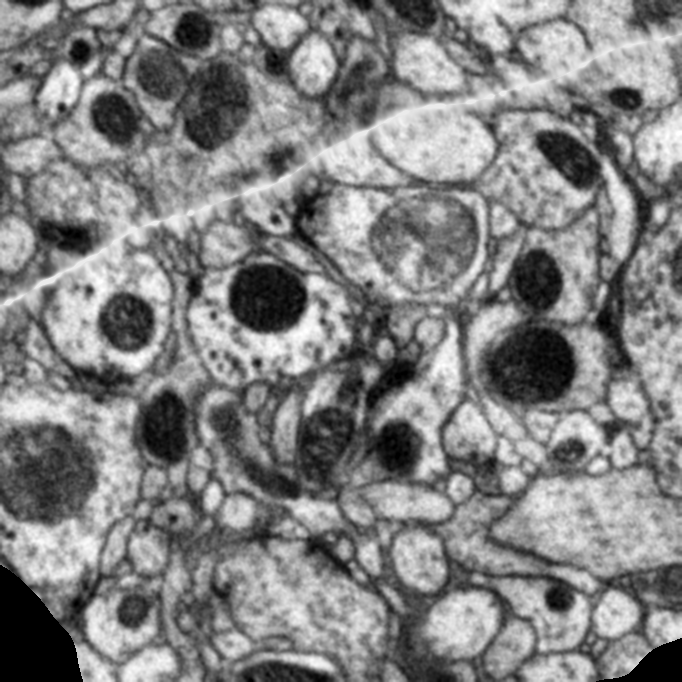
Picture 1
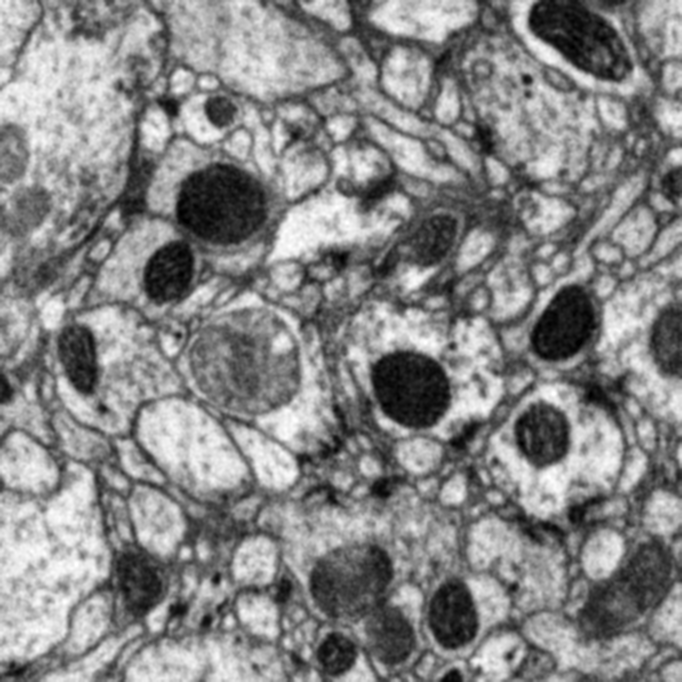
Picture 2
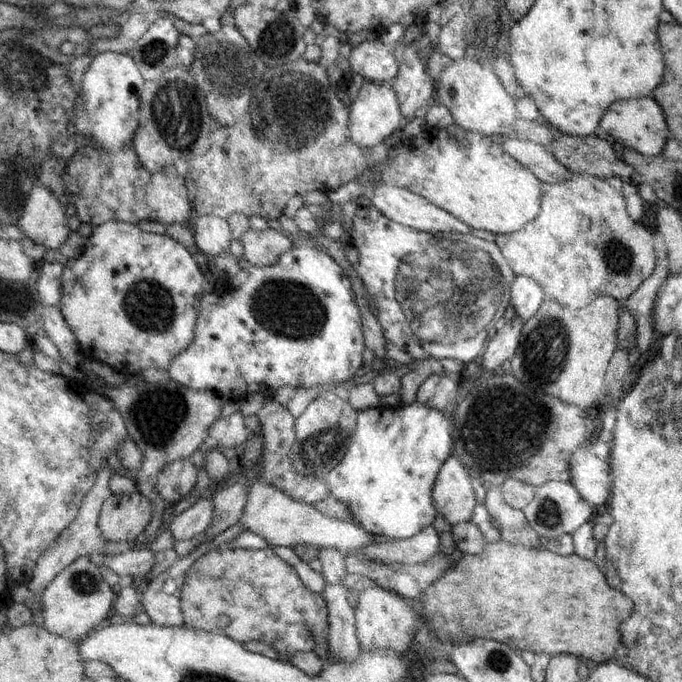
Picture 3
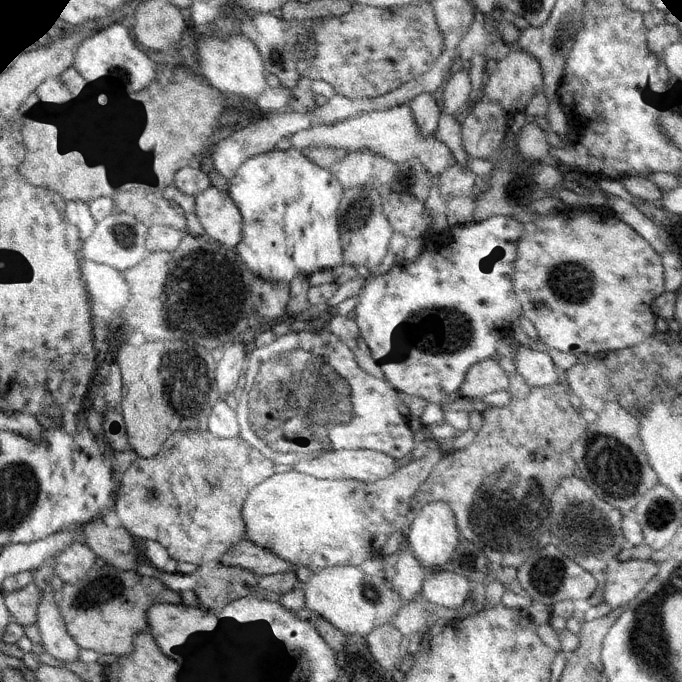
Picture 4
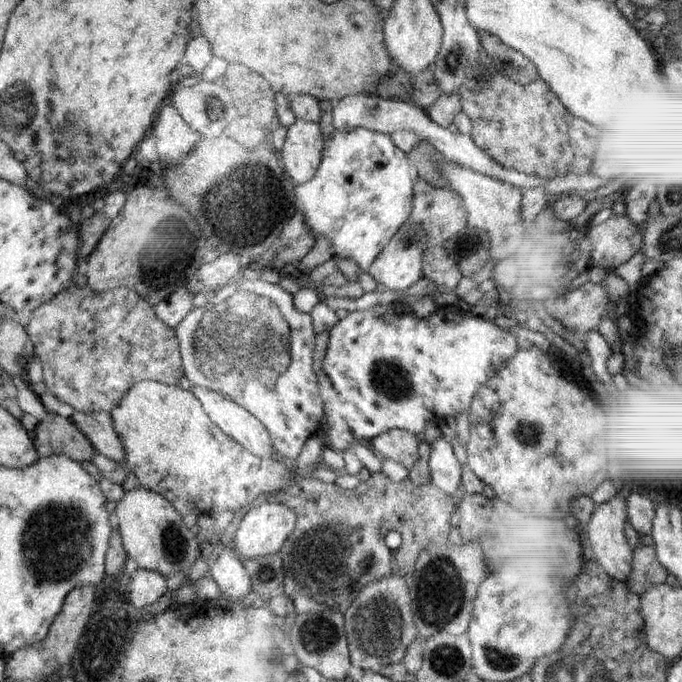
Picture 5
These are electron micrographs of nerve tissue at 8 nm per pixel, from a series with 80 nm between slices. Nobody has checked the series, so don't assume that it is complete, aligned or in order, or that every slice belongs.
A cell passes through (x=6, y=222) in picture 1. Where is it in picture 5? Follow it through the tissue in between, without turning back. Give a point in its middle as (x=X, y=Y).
(x=606, y=531)

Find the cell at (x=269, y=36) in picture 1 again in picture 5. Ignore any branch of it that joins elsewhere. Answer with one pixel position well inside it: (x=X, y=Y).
(x=233, y=580)

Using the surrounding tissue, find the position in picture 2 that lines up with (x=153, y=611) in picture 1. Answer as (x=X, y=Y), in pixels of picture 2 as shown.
(x=662, y=169)

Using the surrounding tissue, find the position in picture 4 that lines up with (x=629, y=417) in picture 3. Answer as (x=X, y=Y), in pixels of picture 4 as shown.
(x=82, y=355)

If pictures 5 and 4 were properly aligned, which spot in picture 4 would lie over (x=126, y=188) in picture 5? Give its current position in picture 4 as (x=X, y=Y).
(x=111, y=355)

